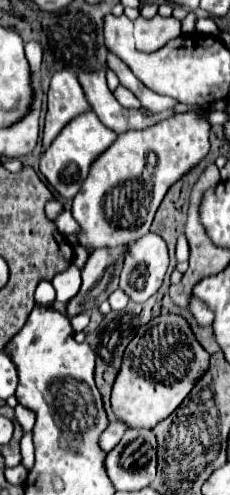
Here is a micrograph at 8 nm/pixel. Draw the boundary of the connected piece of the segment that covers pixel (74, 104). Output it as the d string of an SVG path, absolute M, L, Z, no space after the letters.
M69 69L55 71L47 97L49 97L49 105L47 105L45 129L43 129L43 151L51 145L51 141L71 119L91 109L77 81L77 75L71 73Z

